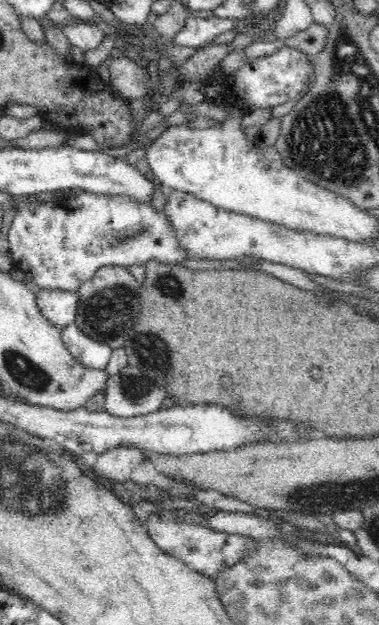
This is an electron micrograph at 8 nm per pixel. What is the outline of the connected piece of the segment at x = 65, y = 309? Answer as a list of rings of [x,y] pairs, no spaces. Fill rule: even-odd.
[[[40,289],[35,294],[41,315],[55,327],[63,330],[76,321],[79,303],[77,291]]]

